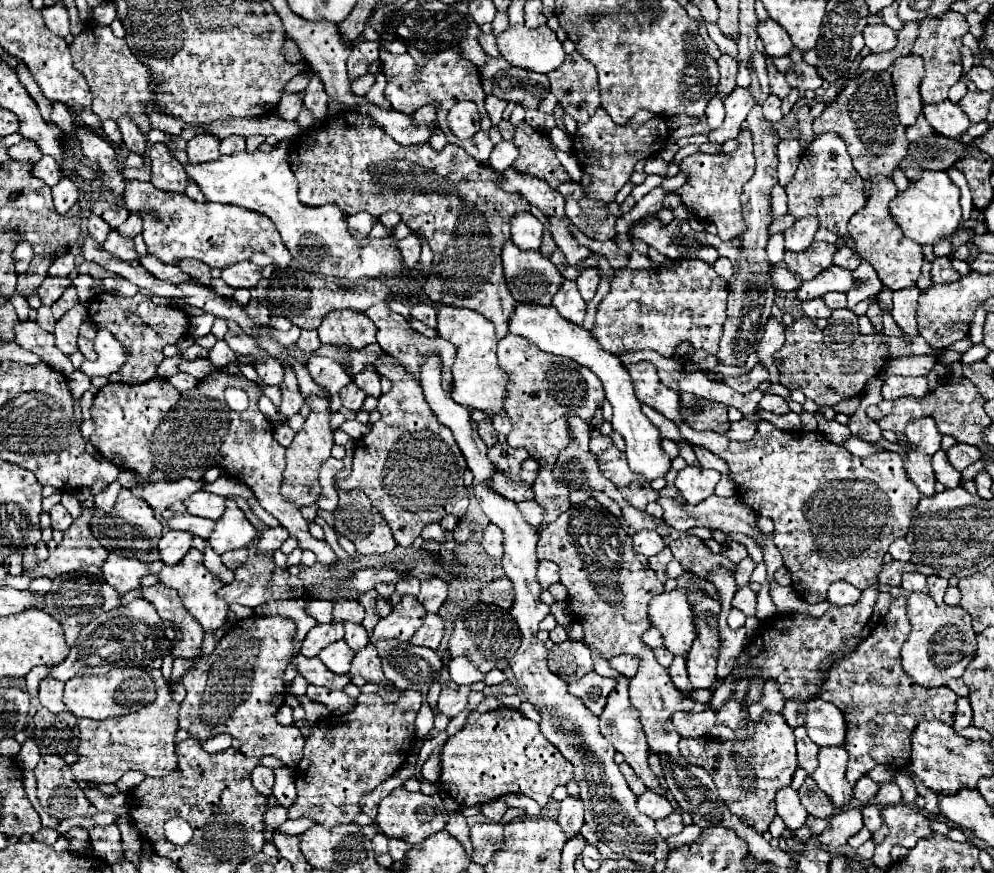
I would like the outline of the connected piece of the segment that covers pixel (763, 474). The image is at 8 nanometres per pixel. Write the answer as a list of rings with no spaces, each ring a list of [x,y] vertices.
[[[637,362],[625,366],[633,386],[635,394],[643,404],[653,406],[657,412],[661,412],[665,418],[673,420],[679,430],[681,438],[689,440],[691,444],[703,446],[711,450],[713,454],[721,456],[731,470],[731,476],[737,484],[739,496],[761,516],[769,516],[775,522],[775,546],[779,548],[783,556],[783,564],[789,568],[793,578],[795,592],[809,604],[823,602],[827,598],[827,590],[833,582],[845,580],[853,586],[863,586],[863,578],[877,578],[883,556],[889,548],[889,544],[895,538],[901,538],[907,534],[913,518],[913,510],[921,498],[919,488],[909,480],[903,460],[897,452],[883,450],[869,458],[853,456],[847,448],[837,446],[825,438],[821,432],[785,432],[777,430],[771,422],[759,422],[755,436],[749,442],[733,442],[721,434],[715,432],[699,432],[681,422],[681,416],[677,412],[679,408],[679,394],[657,378],[657,370],[651,362]]]

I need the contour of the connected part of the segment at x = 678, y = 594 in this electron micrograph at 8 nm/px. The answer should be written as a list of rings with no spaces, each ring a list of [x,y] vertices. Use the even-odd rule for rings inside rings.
[[[675,588],[653,596],[649,620],[663,634],[665,648],[675,656],[685,656],[697,636],[693,622],[693,604],[685,588]]]

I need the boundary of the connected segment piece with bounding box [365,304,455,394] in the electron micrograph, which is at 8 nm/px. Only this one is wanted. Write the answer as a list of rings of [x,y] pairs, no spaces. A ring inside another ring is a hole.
[[[379,304],[379,306],[373,306],[371,310],[367,310],[365,312],[373,322],[379,322],[381,320],[381,326],[379,326],[379,338],[377,338],[377,344],[385,350],[385,352],[389,352],[391,356],[395,356],[397,360],[401,360],[401,364],[407,368],[407,372],[411,372],[411,374],[415,374],[417,378],[419,378],[419,370],[421,370],[421,362],[427,358],[427,356],[433,356],[433,354],[437,354],[439,356],[439,360],[441,360],[441,386],[443,386],[443,390],[447,392],[447,394],[451,394],[451,386],[453,386],[453,382],[451,382],[451,364],[453,364],[453,356],[455,356],[455,348],[453,348],[453,344],[449,344],[447,340],[443,340],[443,338],[425,338],[423,334],[417,334],[413,328],[409,330],[409,324],[407,324],[407,320],[403,318],[403,316],[399,316],[399,314],[395,314],[395,312],[391,312],[389,308],[387,308],[387,304]]]

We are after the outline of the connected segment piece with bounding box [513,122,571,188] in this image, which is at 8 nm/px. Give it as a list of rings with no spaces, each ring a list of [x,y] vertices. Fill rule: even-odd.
[[[521,122],[515,128],[513,144],[519,148],[519,158],[513,162],[517,172],[537,176],[549,182],[553,188],[559,188],[563,182],[571,180],[541,132],[533,130],[527,122]]]

